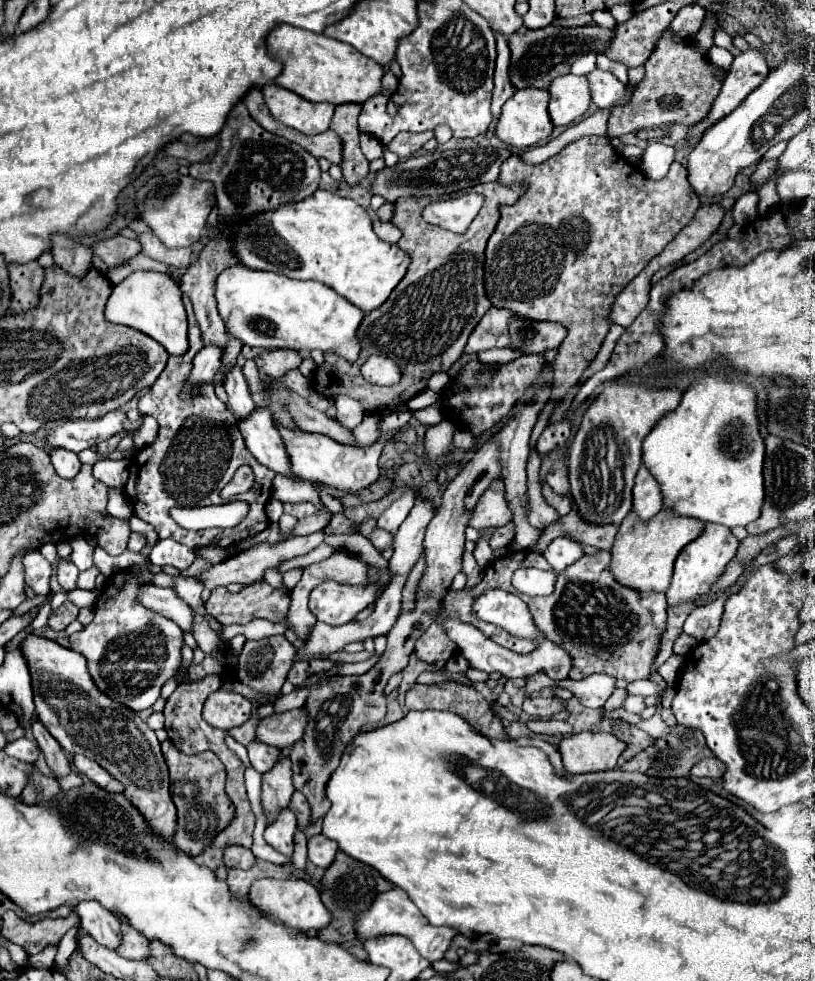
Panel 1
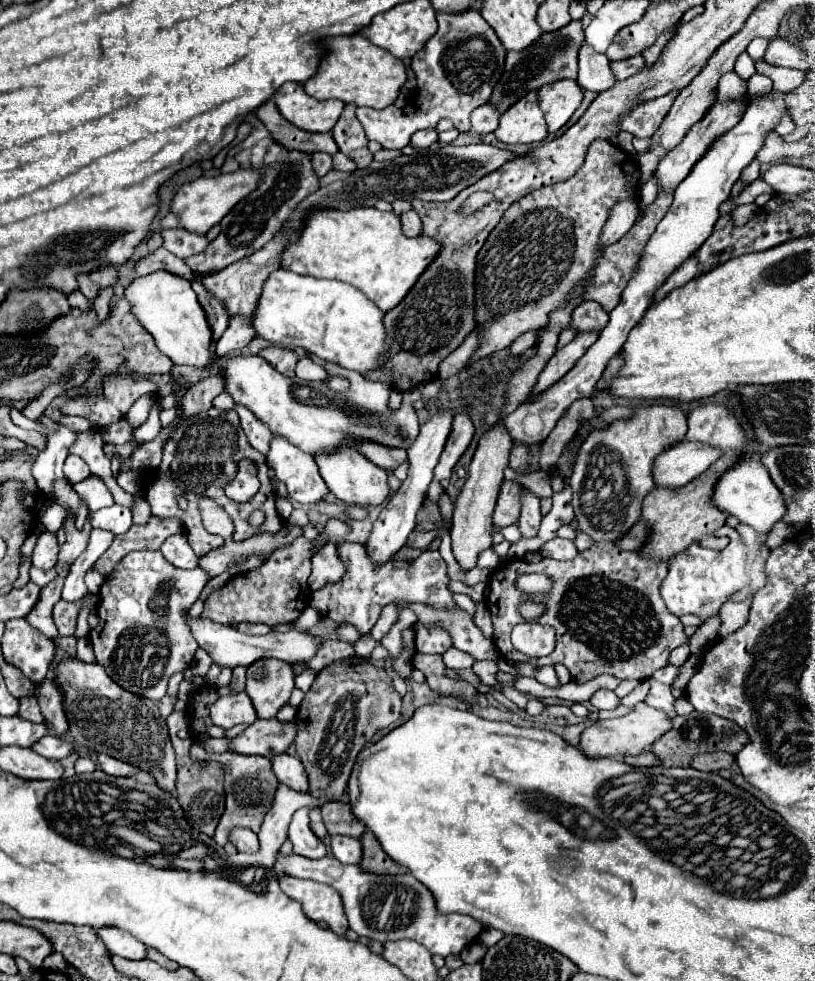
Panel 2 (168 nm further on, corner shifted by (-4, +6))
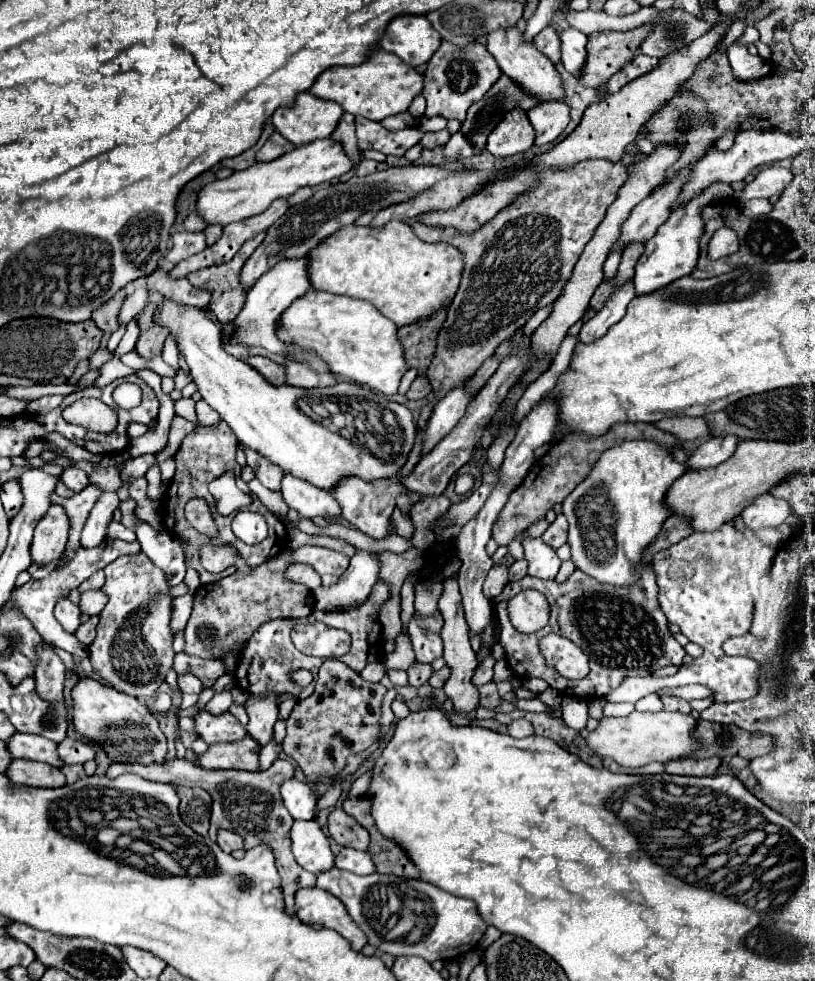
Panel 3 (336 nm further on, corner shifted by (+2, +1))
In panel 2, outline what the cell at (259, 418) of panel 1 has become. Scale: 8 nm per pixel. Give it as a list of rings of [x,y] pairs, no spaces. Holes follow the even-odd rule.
[[[273,438],[267,464],[273,468],[275,476],[285,482],[289,498],[299,504],[315,504],[327,498],[329,488],[319,474],[313,456],[293,448],[287,440]]]

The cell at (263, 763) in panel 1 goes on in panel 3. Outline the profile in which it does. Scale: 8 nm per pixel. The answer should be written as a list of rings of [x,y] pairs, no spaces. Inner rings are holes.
[[[295,777],[283,781],[281,797],[293,819],[313,819],[317,795],[313,793],[313,789],[307,783],[303,783]]]

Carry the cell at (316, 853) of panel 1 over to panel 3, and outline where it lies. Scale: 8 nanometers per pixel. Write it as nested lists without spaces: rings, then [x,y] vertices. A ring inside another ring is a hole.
[[[343,847],[335,857],[335,867],[357,873],[357,875],[371,875],[375,873],[373,861],[367,851],[355,851],[351,847]]]

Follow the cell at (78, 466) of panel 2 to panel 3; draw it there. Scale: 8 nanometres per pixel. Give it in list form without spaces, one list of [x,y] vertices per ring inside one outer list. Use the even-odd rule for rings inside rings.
[[[67,467],[63,473],[61,473],[61,481],[65,483],[65,487],[69,487],[71,491],[79,493],[81,489],[85,489],[89,485],[89,477],[85,471],[77,469],[77,467]]]

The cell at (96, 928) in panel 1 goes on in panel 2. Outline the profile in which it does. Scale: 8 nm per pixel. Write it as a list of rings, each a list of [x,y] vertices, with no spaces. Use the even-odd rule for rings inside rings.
[[[99,928],[97,934],[101,940],[105,940],[105,946],[111,954],[127,958],[127,960],[145,960],[147,958],[147,946],[137,942],[137,938],[129,936],[127,932],[121,932],[117,928]]]

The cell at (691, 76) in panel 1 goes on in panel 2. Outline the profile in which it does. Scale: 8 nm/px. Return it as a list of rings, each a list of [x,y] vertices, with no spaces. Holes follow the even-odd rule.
[[[669,92],[667,96],[651,100],[651,104],[639,104],[629,116],[625,116],[621,128],[625,132],[631,132],[635,138],[651,138],[667,116],[677,94],[679,92]]]

